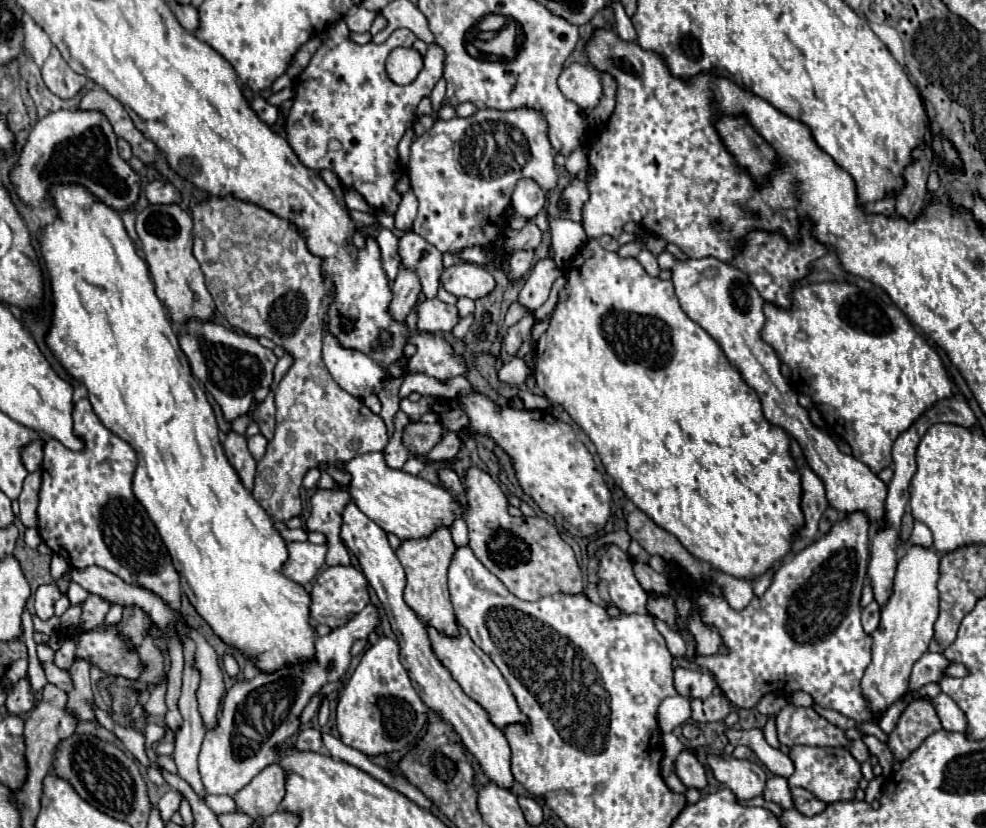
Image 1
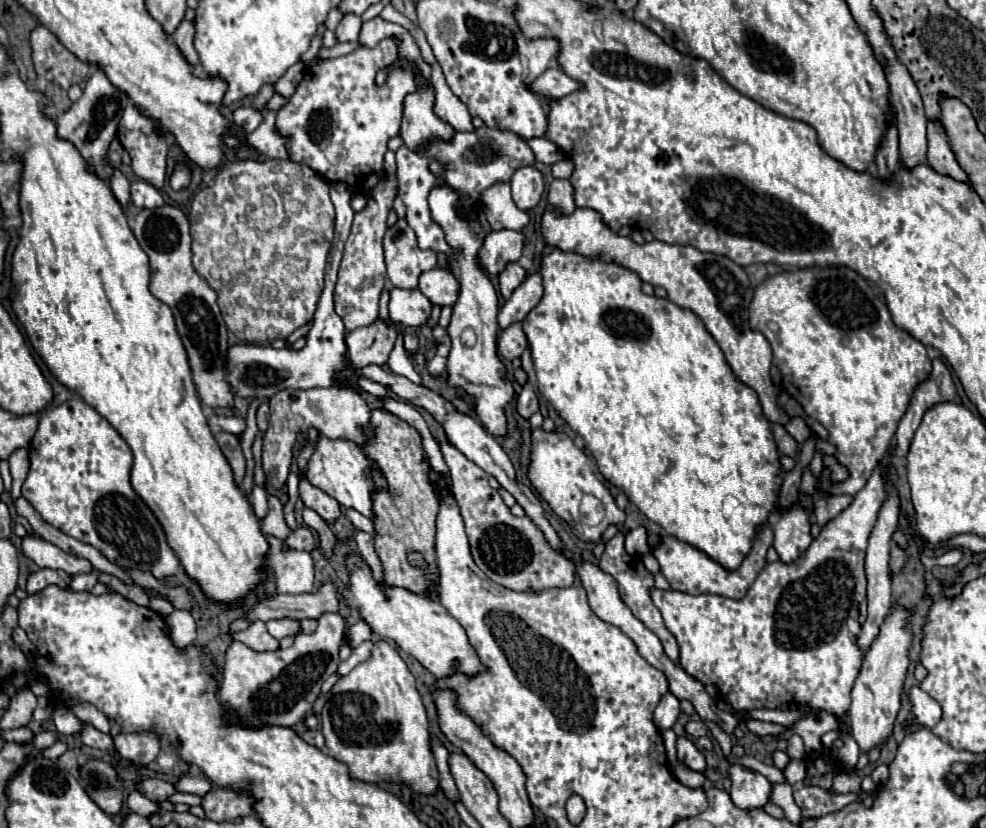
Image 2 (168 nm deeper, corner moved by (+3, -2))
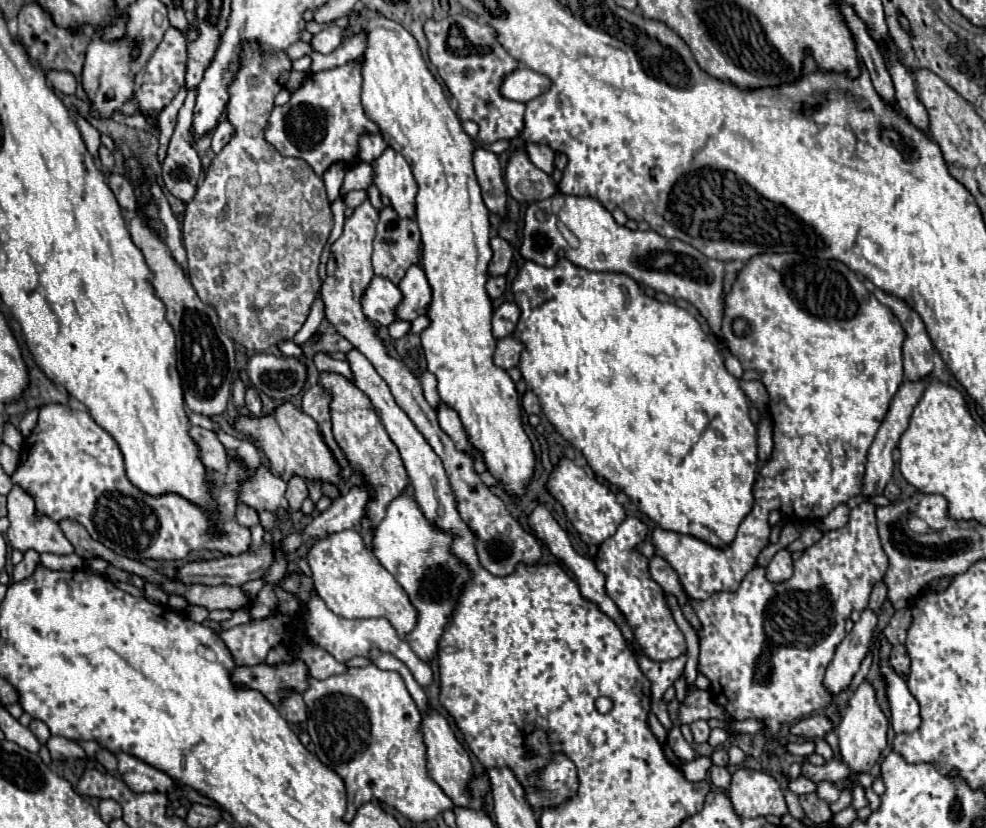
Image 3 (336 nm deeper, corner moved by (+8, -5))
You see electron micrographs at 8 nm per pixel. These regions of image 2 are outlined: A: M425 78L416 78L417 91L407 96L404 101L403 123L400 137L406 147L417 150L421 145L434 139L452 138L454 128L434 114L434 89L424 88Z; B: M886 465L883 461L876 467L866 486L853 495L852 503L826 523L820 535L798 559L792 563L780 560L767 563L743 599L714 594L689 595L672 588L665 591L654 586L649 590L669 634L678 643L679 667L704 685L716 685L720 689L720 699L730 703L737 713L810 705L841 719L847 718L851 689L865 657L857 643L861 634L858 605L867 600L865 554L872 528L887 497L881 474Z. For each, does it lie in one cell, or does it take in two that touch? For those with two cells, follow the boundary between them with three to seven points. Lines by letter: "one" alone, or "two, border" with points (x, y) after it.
A: one
B: one

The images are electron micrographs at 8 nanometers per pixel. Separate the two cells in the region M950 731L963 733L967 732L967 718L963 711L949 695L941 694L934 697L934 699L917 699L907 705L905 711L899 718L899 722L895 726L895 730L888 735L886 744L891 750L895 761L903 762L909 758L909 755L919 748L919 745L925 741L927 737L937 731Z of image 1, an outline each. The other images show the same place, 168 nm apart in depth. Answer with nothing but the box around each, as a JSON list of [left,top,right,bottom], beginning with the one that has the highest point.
[[930,692,967,734],[886,699,941,762]]

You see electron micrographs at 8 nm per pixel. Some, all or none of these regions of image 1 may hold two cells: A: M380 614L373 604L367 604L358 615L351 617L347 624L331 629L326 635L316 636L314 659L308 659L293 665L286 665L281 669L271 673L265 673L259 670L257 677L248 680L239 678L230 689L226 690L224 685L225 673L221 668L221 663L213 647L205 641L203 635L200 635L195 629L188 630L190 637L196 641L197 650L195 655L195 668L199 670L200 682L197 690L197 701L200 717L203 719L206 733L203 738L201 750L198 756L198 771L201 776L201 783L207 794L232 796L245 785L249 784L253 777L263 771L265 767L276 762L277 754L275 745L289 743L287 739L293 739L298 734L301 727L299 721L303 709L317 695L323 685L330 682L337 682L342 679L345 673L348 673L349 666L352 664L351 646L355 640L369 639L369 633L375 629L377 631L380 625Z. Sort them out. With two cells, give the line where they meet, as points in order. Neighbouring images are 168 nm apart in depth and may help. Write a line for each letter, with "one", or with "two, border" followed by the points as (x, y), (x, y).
A: two, border (226, 690), (221, 698), (217, 720), (213, 727), (206, 730)

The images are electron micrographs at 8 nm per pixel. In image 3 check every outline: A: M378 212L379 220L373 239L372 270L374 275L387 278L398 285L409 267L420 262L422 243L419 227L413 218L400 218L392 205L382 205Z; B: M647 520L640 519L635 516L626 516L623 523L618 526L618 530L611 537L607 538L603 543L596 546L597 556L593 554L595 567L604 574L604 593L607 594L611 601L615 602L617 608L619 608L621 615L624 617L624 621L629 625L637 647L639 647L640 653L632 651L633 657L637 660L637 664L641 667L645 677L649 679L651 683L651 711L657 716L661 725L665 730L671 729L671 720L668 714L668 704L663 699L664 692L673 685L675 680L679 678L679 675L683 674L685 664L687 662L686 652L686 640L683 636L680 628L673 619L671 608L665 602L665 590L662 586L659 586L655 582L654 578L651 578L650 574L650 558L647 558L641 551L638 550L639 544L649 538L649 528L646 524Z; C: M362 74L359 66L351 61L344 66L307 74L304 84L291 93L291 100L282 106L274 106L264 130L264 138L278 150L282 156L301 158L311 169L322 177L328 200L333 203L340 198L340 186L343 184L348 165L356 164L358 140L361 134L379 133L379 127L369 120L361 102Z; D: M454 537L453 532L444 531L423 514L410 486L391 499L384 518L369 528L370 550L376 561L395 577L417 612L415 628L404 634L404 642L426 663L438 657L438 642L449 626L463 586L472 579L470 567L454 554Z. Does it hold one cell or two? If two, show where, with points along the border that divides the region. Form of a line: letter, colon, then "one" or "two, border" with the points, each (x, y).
A: one
B: two, border (640, 653), (656, 660), (672, 659), (682, 653), (685, 654)
C: two, border (347, 165), (342, 161), (337, 161), (322, 174), (322, 177)
D: one

